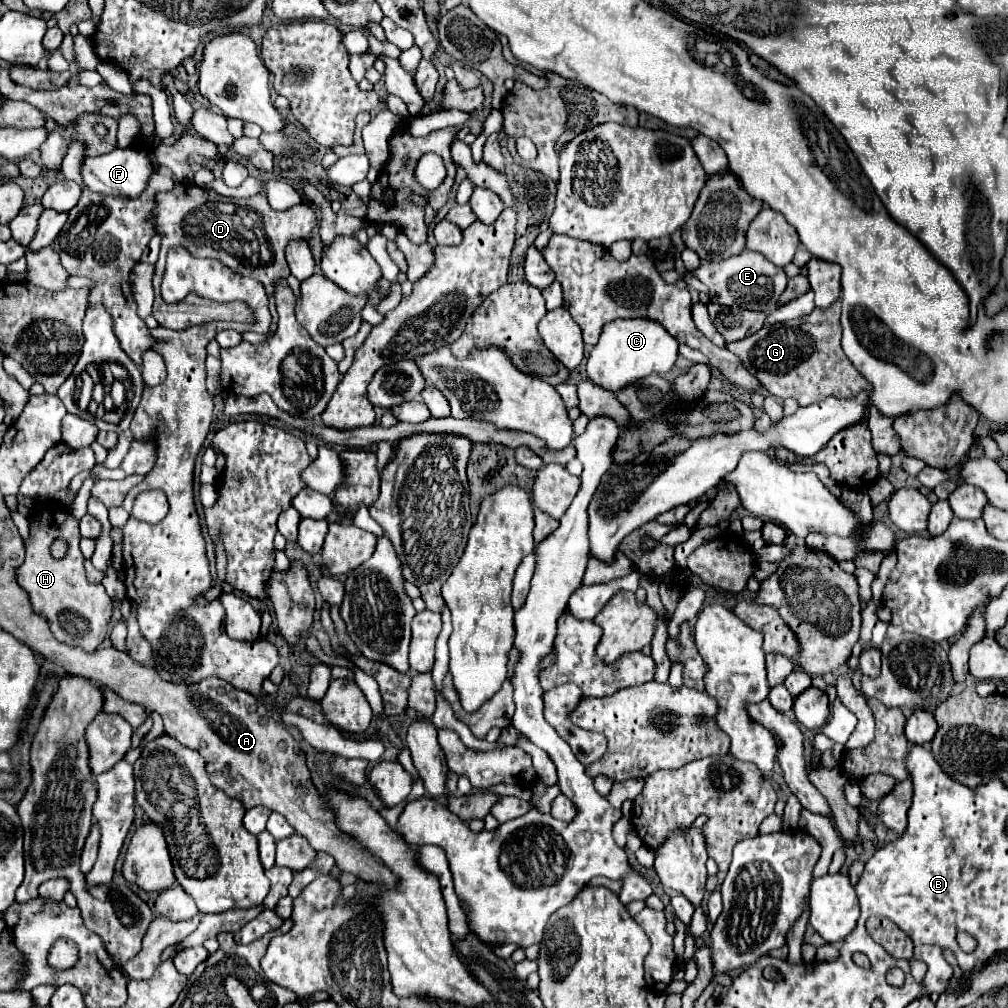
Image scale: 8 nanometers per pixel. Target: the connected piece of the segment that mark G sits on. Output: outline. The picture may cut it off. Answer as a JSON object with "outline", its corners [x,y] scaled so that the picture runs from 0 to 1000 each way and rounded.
{"outline":[[[828,299],[822,307],[809,305],[803,314],[789,316],[783,322],[759,322],[741,336],[721,340],[721,346],[729,350],[739,360],[741,368],[753,376],[755,384],[769,394],[787,394],[793,398],[793,402],[805,402],[820,394],[844,396],[852,392],[852,388],[860,388],[862,380],[856,376],[856,372],[852,372],[848,362],[834,346],[832,314],[834,299]]]}

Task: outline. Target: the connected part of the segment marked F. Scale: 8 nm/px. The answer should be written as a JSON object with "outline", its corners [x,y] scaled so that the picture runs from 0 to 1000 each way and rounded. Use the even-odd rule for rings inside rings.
{"outline":[[[126,146],[126,148],[114,148],[104,154],[96,154],[96,156],[84,156],[80,162],[80,176],[88,189],[102,191],[102,193],[116,193],[116,195],[138,195],[146,184],[148,174],[156,166],[158,164],[150,150]]]}

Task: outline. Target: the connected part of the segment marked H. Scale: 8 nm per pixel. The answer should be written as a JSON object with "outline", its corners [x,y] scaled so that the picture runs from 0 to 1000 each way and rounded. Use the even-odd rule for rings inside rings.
{"outline":[[[59,499],[51,501],[45,511],[37,511],[35,519],[31,519],[31,531],[25,539],[25,559],[17,564],[17,576],[29,588],[37,610],[47,614],[55,634],[70,642],[82,642],[82,646],[90,648],[106,632],[112,598],[102,580],[86,578],[82,564],[84,553],[78,547],[78,535],[80,531],[76,517],[68,511],[68,507]],[[55,535],[63,535],[66,539],[66,551],[63,555],[55,555],[51,551],[51,541]]]}

